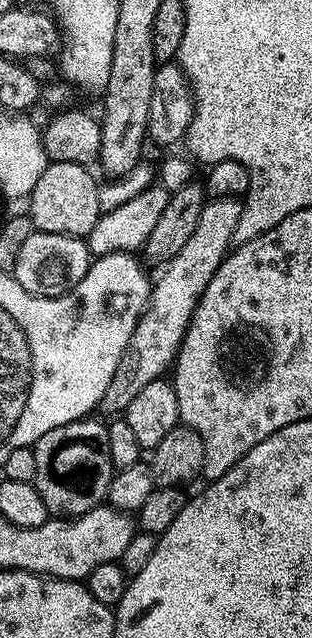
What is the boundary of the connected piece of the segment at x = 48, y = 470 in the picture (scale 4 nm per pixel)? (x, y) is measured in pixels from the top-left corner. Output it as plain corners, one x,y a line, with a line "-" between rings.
78,420
70,423
68,432
59,440
50,435
40,438
33,446
35,452
35,480
39,496
43,496
43,504
47,504
50,515
58,518
78,518
81,514
89,514
96,510
107,499
108,488
113,480
115,467
109,449
107,448
107,426
101,422
87,422

